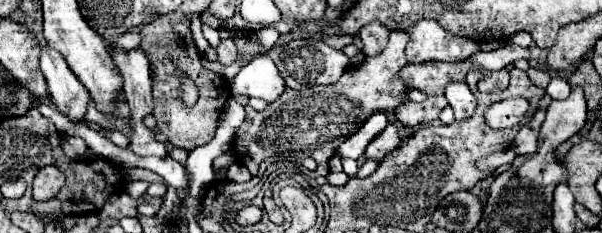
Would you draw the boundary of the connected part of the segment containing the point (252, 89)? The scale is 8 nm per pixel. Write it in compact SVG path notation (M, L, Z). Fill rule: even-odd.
M258 56L248 62L232 82L232 94L244 94L262 98L272 104L280 98L286 84L276 68L276 64L268 56Z

